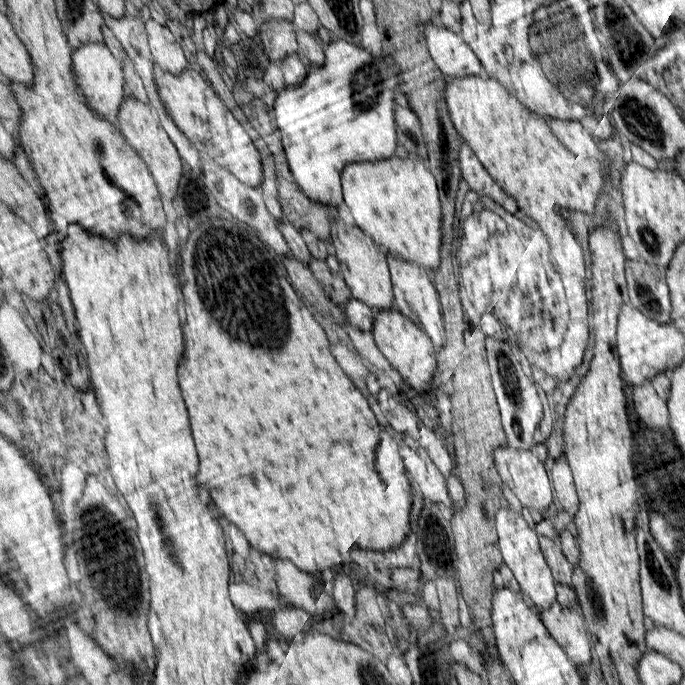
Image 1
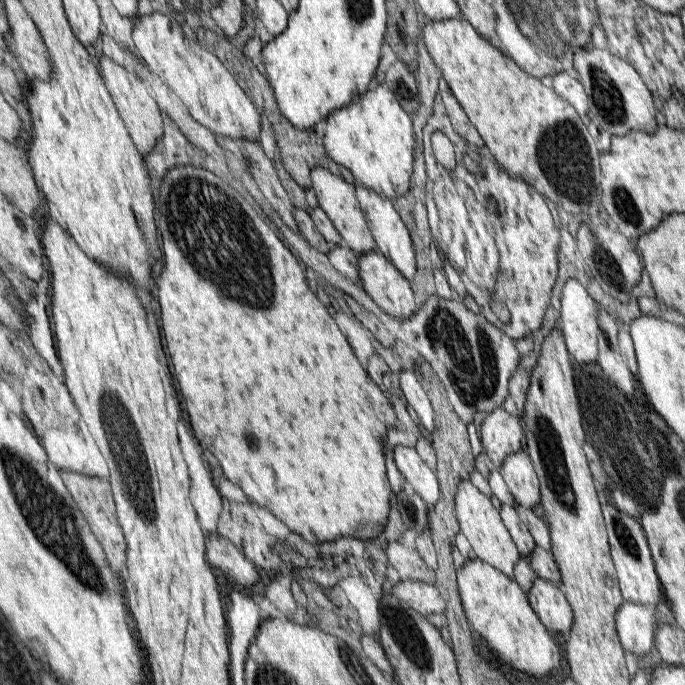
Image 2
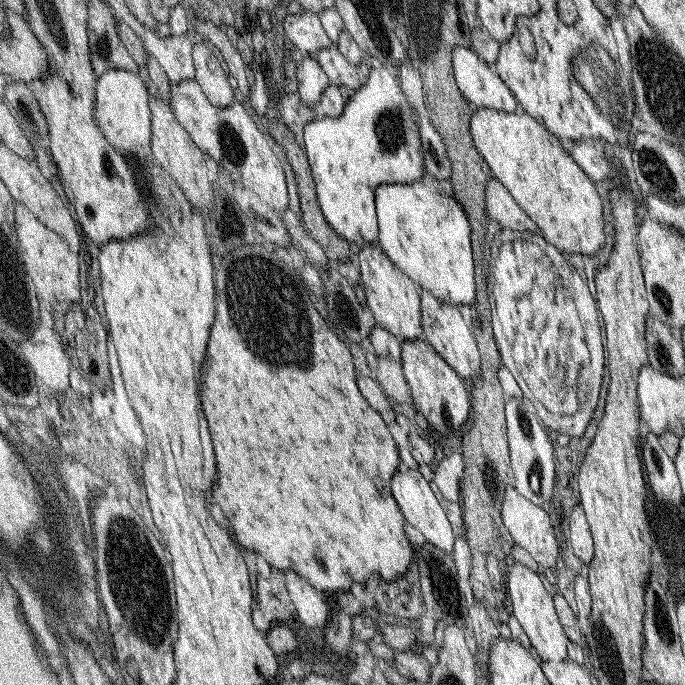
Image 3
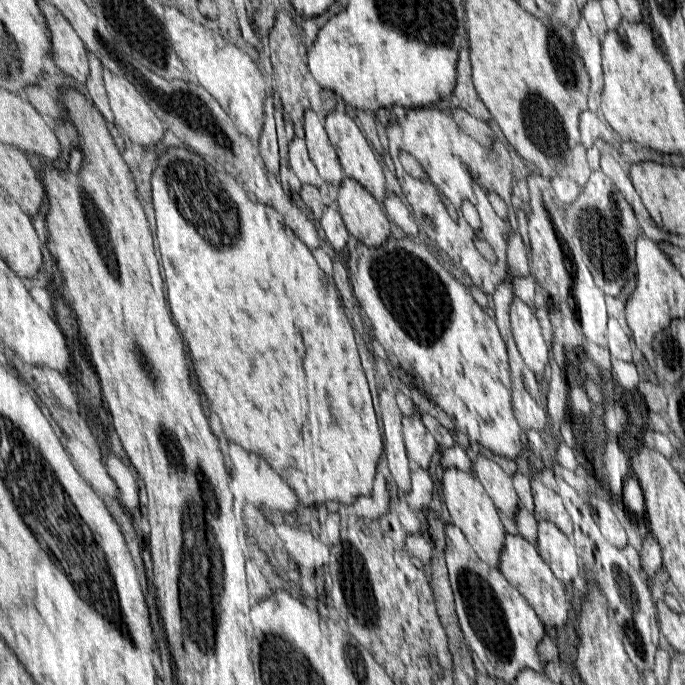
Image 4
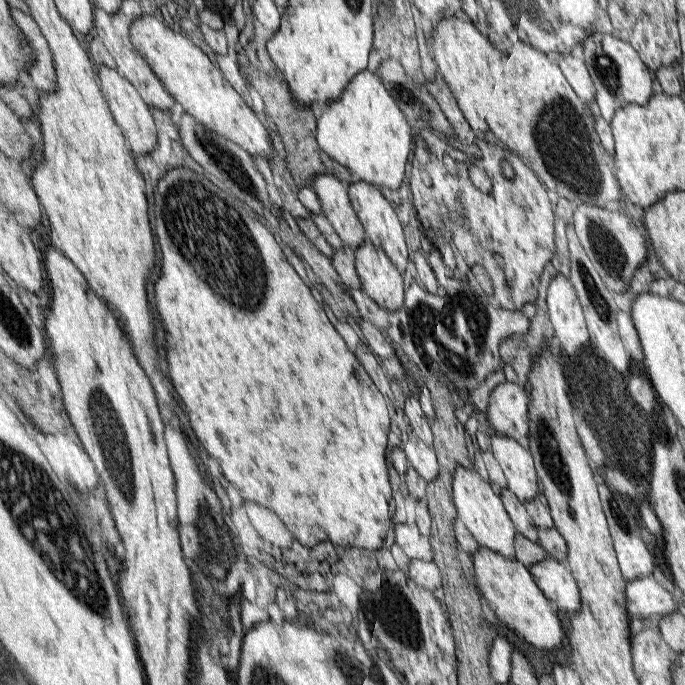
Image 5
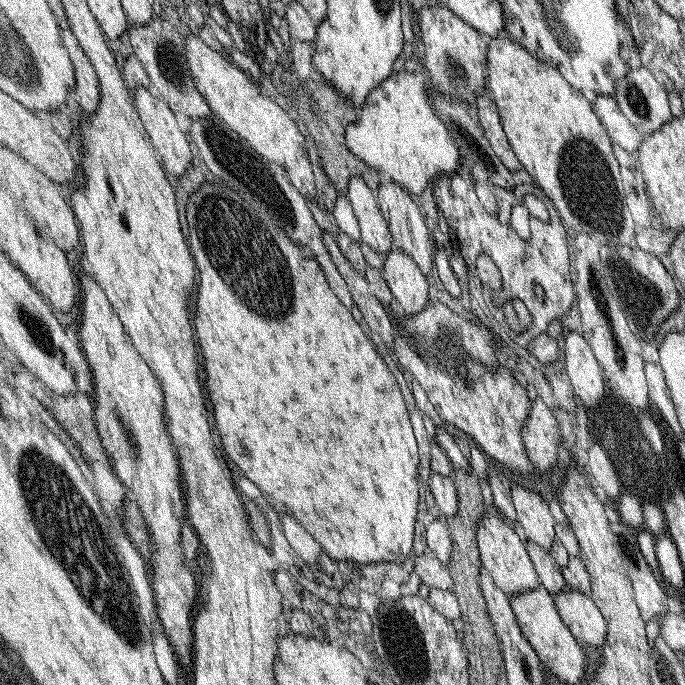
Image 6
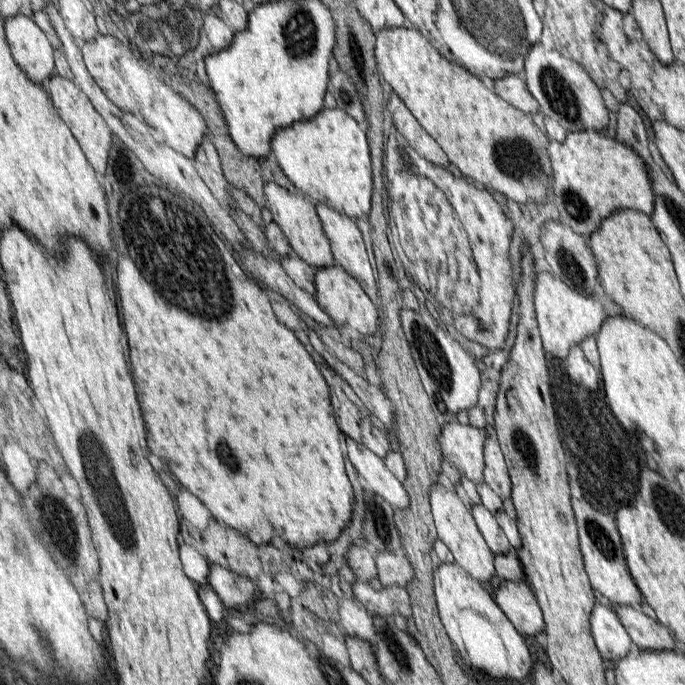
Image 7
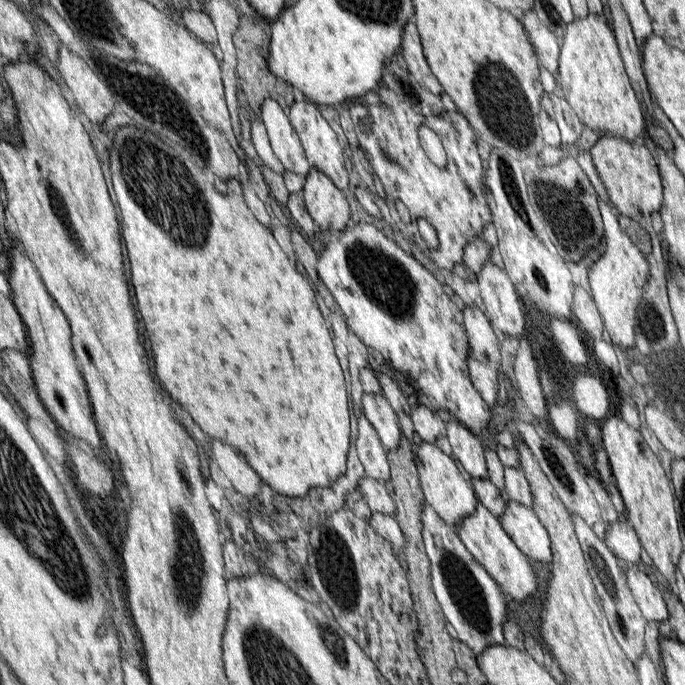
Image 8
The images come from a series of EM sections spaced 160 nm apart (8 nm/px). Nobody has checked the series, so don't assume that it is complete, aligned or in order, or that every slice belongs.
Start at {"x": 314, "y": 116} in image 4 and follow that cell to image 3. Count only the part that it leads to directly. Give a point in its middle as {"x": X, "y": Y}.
{"x": 396, "y": 302}

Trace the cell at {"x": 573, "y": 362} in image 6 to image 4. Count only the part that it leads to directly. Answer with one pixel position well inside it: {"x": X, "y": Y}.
{"x": 527, "y": 331}

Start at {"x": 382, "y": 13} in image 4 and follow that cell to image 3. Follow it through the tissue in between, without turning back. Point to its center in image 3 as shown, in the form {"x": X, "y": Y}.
{"x": 429, "y": 235}

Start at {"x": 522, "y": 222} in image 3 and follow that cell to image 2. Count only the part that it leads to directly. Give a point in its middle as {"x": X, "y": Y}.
{"x": 460, "y": 119}

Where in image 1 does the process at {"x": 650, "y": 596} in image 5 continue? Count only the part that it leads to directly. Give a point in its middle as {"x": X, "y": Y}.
{"x": 656, "y": 674}

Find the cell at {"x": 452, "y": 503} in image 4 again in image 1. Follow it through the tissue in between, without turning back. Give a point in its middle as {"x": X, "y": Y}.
{"x": 520, "y": 544}

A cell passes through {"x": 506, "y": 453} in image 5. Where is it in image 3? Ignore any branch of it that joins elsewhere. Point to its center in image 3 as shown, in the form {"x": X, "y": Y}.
{"x": 580, "y": 539}

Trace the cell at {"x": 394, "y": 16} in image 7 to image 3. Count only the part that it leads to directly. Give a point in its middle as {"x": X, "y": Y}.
{"x": 482, "y": 87}

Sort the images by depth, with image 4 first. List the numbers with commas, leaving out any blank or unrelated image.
4, 8, 6, 5, 2, 7, 1, 3

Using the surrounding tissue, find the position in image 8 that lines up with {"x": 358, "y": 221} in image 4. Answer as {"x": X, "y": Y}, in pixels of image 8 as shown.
{"x": 315, "y": 193}

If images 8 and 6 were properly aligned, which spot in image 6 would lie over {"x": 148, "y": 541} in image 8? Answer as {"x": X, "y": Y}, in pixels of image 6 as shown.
{"x": 205, "y": 595}

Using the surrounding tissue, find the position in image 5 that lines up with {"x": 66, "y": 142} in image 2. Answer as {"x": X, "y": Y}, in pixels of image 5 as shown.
{"x": 63, "y": 152}

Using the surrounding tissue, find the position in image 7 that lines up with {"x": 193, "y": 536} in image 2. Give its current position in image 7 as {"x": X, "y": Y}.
{"x": 162, "y": 544}

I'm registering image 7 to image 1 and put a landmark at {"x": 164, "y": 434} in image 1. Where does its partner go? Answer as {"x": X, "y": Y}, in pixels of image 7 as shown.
{"x": 116, "y": 418}

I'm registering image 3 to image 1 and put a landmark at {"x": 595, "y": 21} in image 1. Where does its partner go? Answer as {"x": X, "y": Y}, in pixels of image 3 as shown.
{"x": 626, "y": 41}

